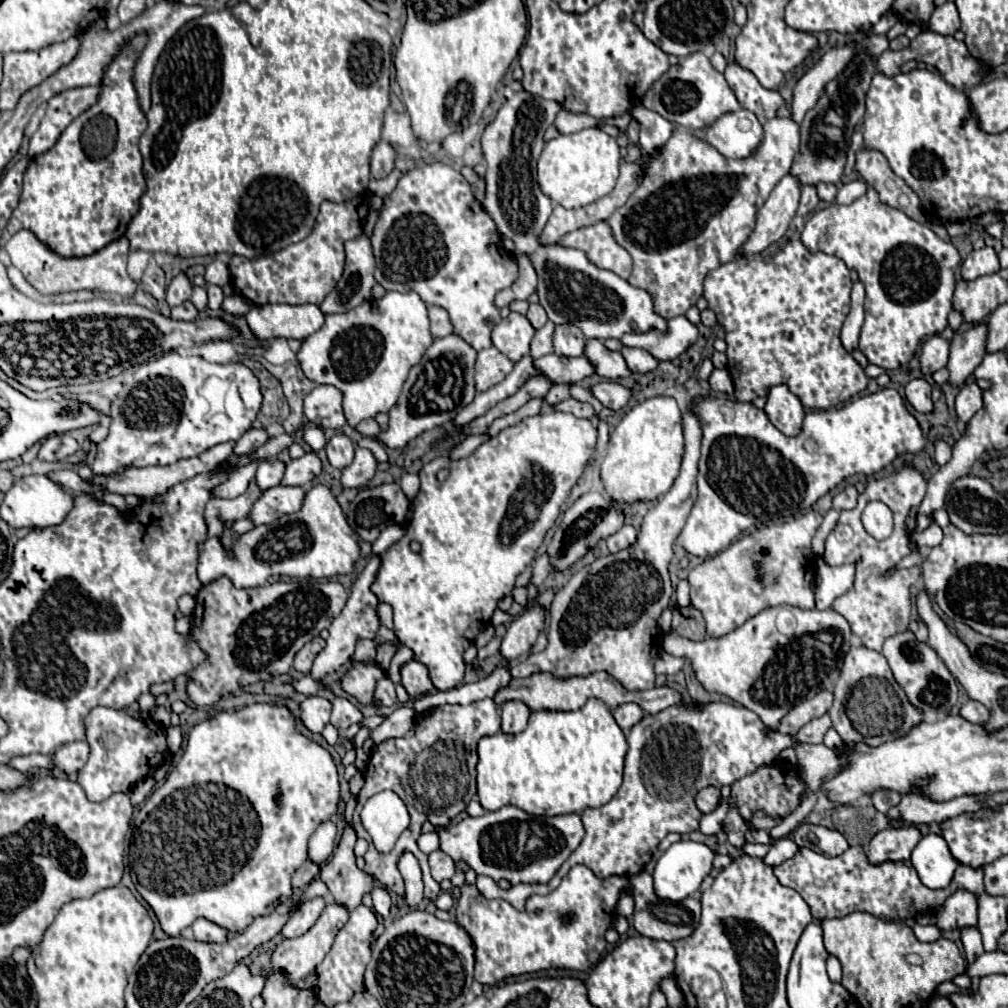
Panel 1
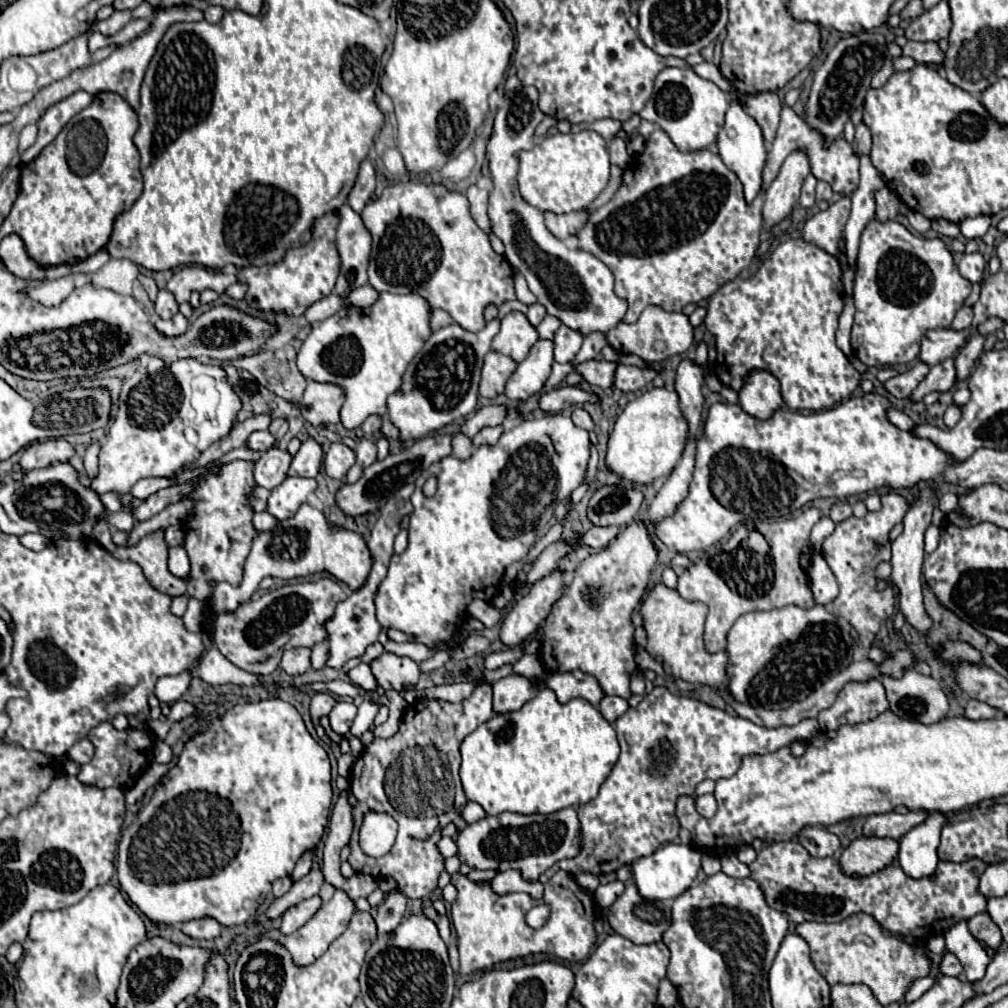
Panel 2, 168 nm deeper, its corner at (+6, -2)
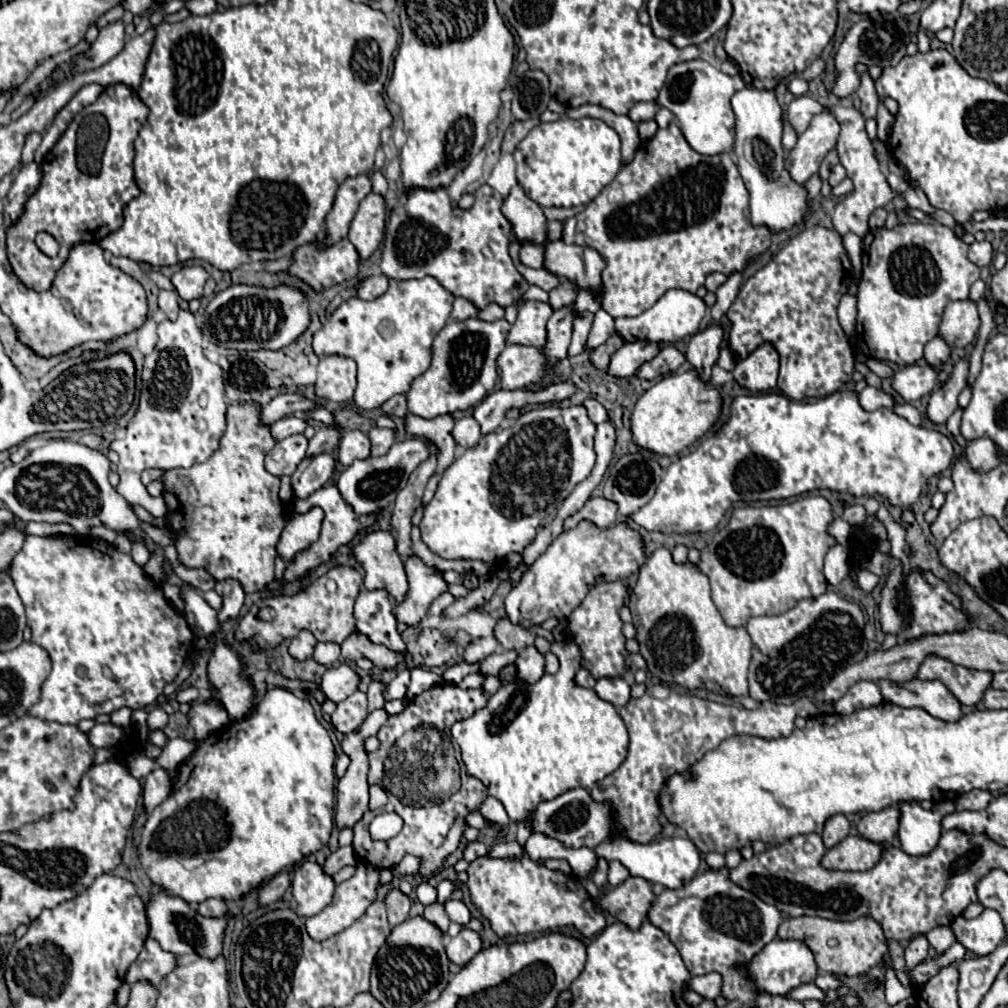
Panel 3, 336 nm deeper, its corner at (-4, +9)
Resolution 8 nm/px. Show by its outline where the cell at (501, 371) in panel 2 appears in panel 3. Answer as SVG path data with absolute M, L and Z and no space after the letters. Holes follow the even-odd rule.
M507 344L497 360L497 366L503 390L529 388L539 384L549 372L547 356L541 348L519 344Z

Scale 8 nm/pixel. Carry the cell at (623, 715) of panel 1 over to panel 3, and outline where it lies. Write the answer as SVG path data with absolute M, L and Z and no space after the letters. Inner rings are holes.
M599 678L595 688L601 700L611 702L615 708L621 708L629 702L629 684L623 678Z

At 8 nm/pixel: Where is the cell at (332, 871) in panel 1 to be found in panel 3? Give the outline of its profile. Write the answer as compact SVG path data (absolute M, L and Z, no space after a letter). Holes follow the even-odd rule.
M381 708L381 710L373 710L367 720L359 726L359 730L351 732L351 734L345 734L343 740L341 740L341 748L343 752L351 758L351 764L345 772L345 776L339 780L337 784L337 806L335 806L335 822L339 828L345 828L345 826L353 826L355 822L361 820L361 816L367 812L367 804L369 804L369 784L367 784L367 770L369 770L369 760L367 760L367 752L365 752L365 740L373 734L379 732L379 728L387 722L387 712Z

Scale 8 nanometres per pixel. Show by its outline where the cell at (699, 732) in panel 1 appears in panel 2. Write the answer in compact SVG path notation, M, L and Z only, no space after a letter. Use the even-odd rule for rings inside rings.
M655 687L635 709L629 709L621 719L615 721L615 731L621 745L619 761L615 763L607 781L601 785L599 795L577 809L581 824L581 849L573 859L563 859L549 871L545 871L539 877L541 883L547 883L559 869L565 869L573 875L583 871L599 877L601 873L613 873L619 867L641 859L643 855L651 855L659 845L669 843L679 835L681 825L675 815L677 797L693 795L693 789L705 779L717 781L721 777L735 775L745 755L773 753L781 747L789 747L795 741L807 743L809 739L813 739L813 735L817 735L819 723L817 719L803 719L799 725L793 727L767 729L755 725L749 719L729 715L723 709L711 707L695 697L683 697L671 693L667 687Z

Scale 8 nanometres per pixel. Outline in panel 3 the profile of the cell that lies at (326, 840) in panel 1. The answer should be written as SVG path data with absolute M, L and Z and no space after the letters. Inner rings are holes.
M305 860L293 874L293 898L295 910L299 916L315 916L319 914L333 898L335 884L333 878L323 872L323 868L313 862Z

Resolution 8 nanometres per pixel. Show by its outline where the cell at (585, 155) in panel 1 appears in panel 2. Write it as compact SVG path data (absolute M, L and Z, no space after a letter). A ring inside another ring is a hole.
M595 131L557 133L537 141L531 151L519 153L519 191L523 199L541 211L571 213L587 207L609 183L607 141Z

